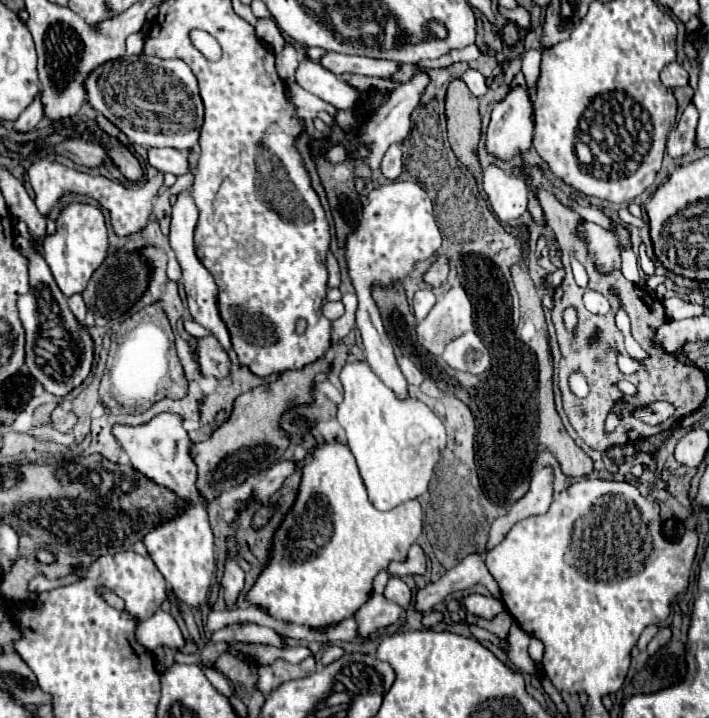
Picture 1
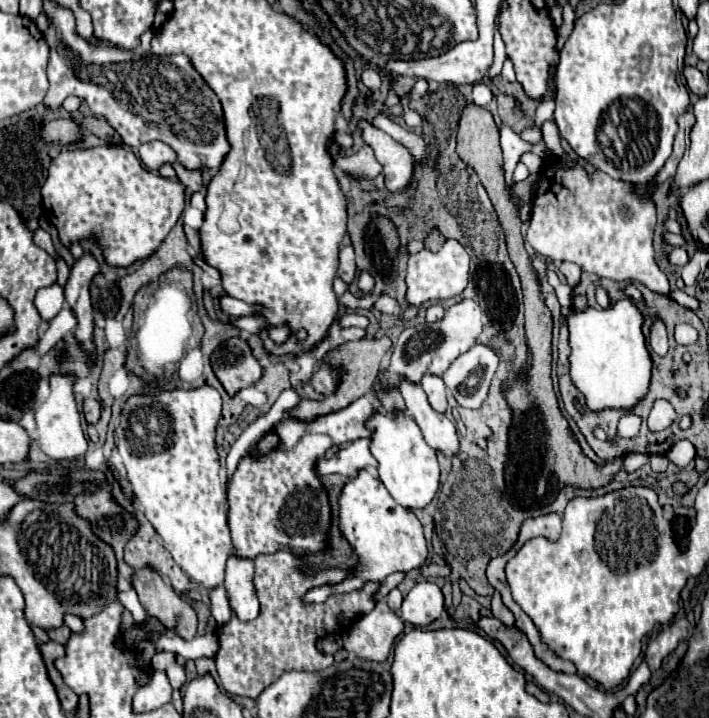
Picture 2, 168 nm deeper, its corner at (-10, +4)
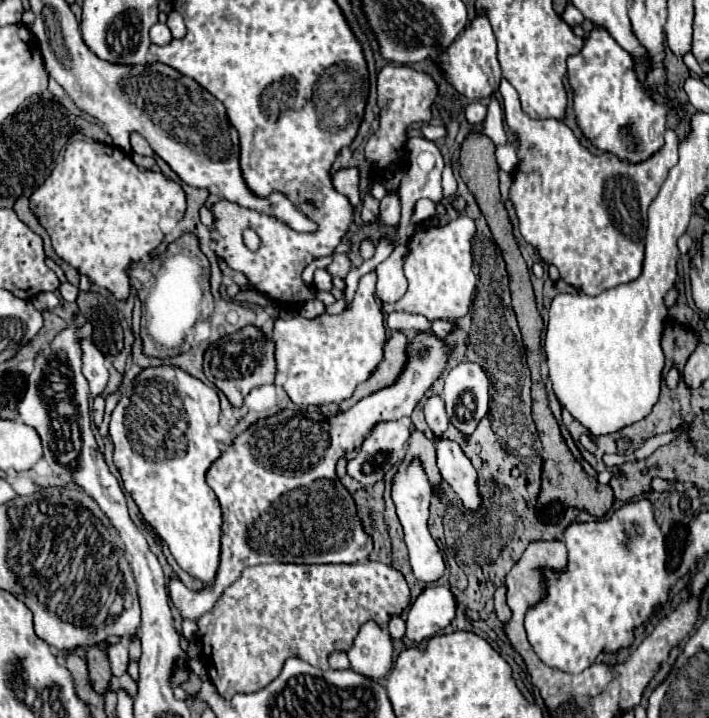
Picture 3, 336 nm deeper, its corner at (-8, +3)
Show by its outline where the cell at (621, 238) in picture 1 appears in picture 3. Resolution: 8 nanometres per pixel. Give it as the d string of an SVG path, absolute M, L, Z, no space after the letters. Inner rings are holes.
M502 80L500 94L506 104L506 126L516 136L518 164L512 172L510 202L514 204L518 216L518 228L524 240L534 246L540 258L546 264L554 264L560 270L560 278L572 288L580 288L586 296L598 296L606 288L626 284L636 280L642 272L644 260L644 236L648 224L648 206L658 196L660 186L664 184L668 170L678 164L678 138L674 130L668 130L664 136L664 146L654 152L648 160L630 164L620 160L616 154L592 154L574 132L558 120L530 120L518 100L518 92L508 80Z

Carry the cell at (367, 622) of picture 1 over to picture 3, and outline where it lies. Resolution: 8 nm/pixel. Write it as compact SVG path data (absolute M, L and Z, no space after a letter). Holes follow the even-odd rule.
M372 620L366 622L350 648L348 658L354 672L380 682L392 668L390 634Z

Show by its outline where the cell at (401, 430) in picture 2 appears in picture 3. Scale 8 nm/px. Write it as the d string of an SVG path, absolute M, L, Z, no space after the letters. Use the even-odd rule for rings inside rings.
M414 460L410 466L402 468L396 474L394 488L392 488L392 500L396 504L396 514L404 528L408 558L410 558L410 566L412 566L416 580L420 580L424 584L432 584L432 582L440 580L444 576L446 564L444 564L444 558L442 558L442 552L440 552L436 540L428 532L428 506L432 500L432 492L430 492L430 482L426 480L424 468L420 466L418 460Z

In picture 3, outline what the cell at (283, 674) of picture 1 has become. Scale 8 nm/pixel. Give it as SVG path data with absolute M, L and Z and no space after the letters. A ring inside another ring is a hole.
M356 562L356 564L260 564L246 568L242 578L236 580L214 612L198 620L198 640L202 644L202 664L208 670L210 682L218 688L222 698L238 692L250 694L268 686L282 670L286 658L298 656L308 664L326 670L332 652L348 652L360 626L374 620L384 628L394 614L402 614L410 604L410 586L404 574L382 562Z

